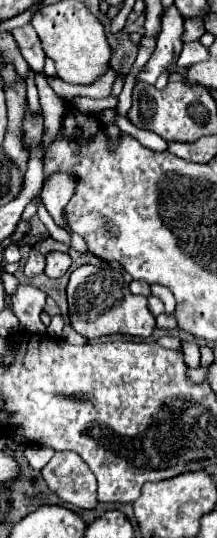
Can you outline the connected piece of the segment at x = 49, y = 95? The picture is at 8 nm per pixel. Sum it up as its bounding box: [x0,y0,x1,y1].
[36,73,66,145]

